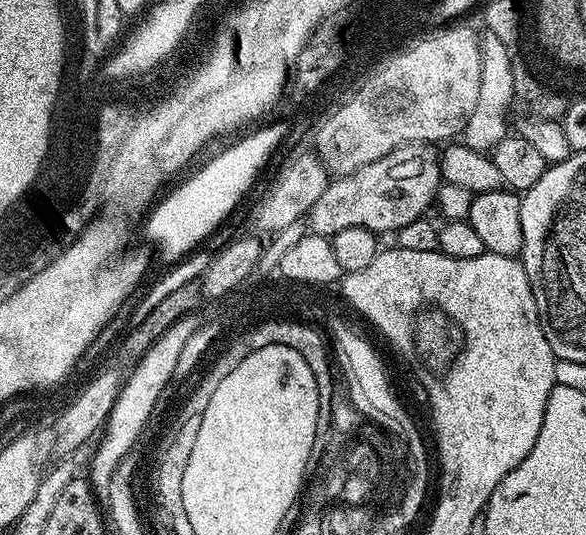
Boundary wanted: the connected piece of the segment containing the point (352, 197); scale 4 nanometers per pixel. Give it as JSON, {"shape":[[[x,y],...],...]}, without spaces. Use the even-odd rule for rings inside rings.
{"shape":[[[405,144],[351,174],[330,179],[323,194],[319,194],[319,202],[311,206],[308,231],[331,238],[339,230],[363,226],[378,234],[395,234],[407,222],[422,219],[428,213],[425,211],[434,207],[442,183],[438,149],[431,144]]]}

